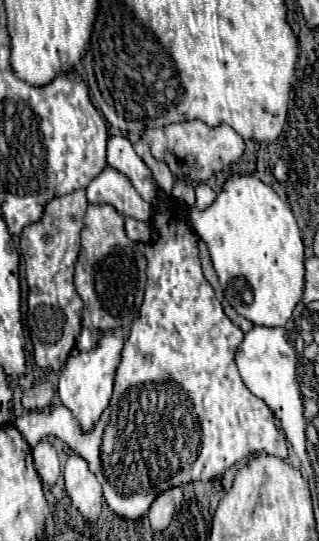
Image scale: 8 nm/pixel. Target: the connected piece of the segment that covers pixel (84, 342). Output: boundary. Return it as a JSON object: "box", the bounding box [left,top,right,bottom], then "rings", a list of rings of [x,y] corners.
{"box":[77,329,95,351],"rings":[[[83,329],[81,335],[77,337],[77,349],[79,351],[91,351],[95,347],[95,337],[89,329]]]}

